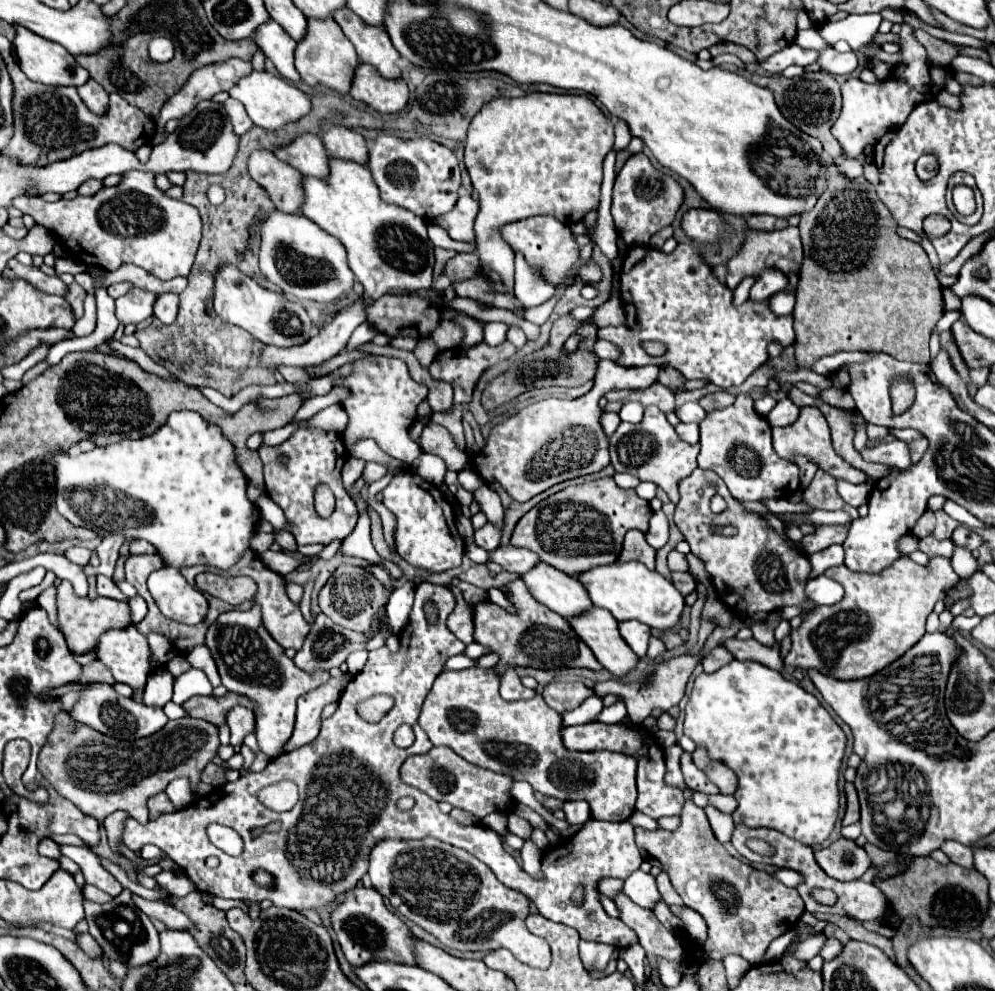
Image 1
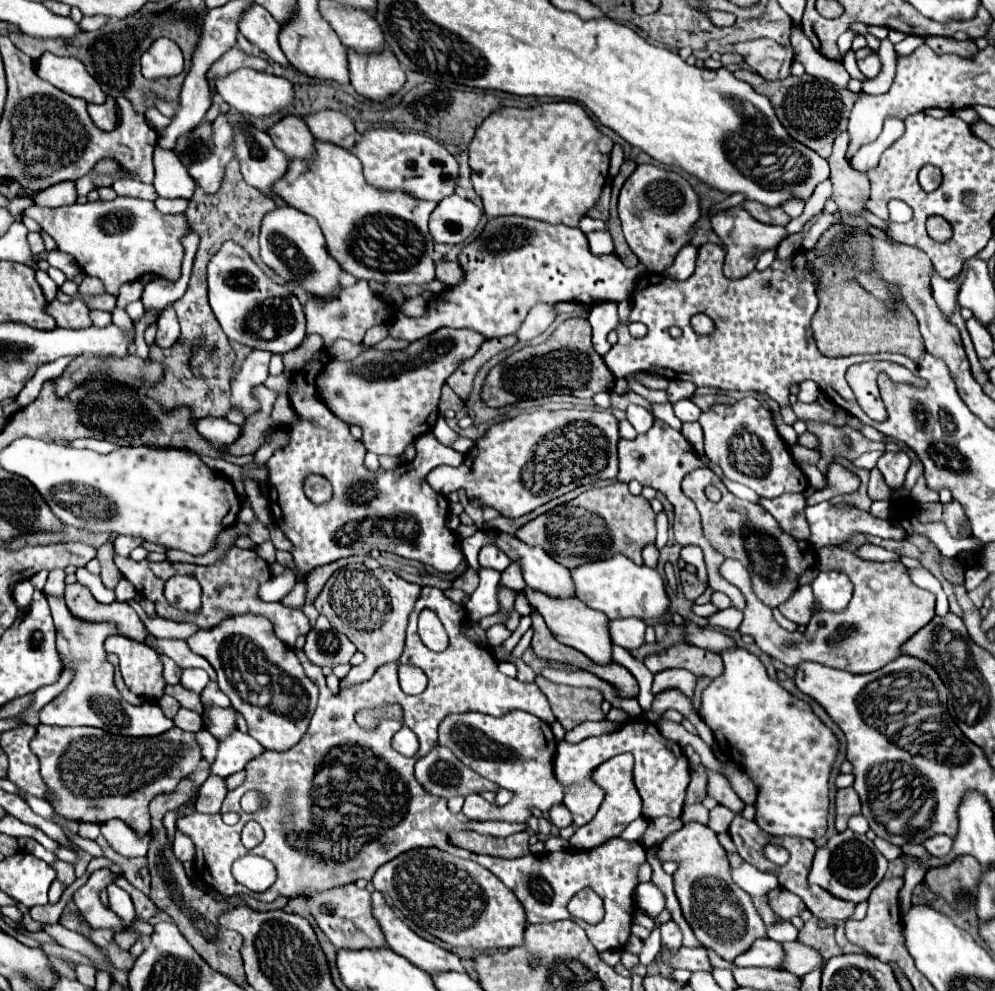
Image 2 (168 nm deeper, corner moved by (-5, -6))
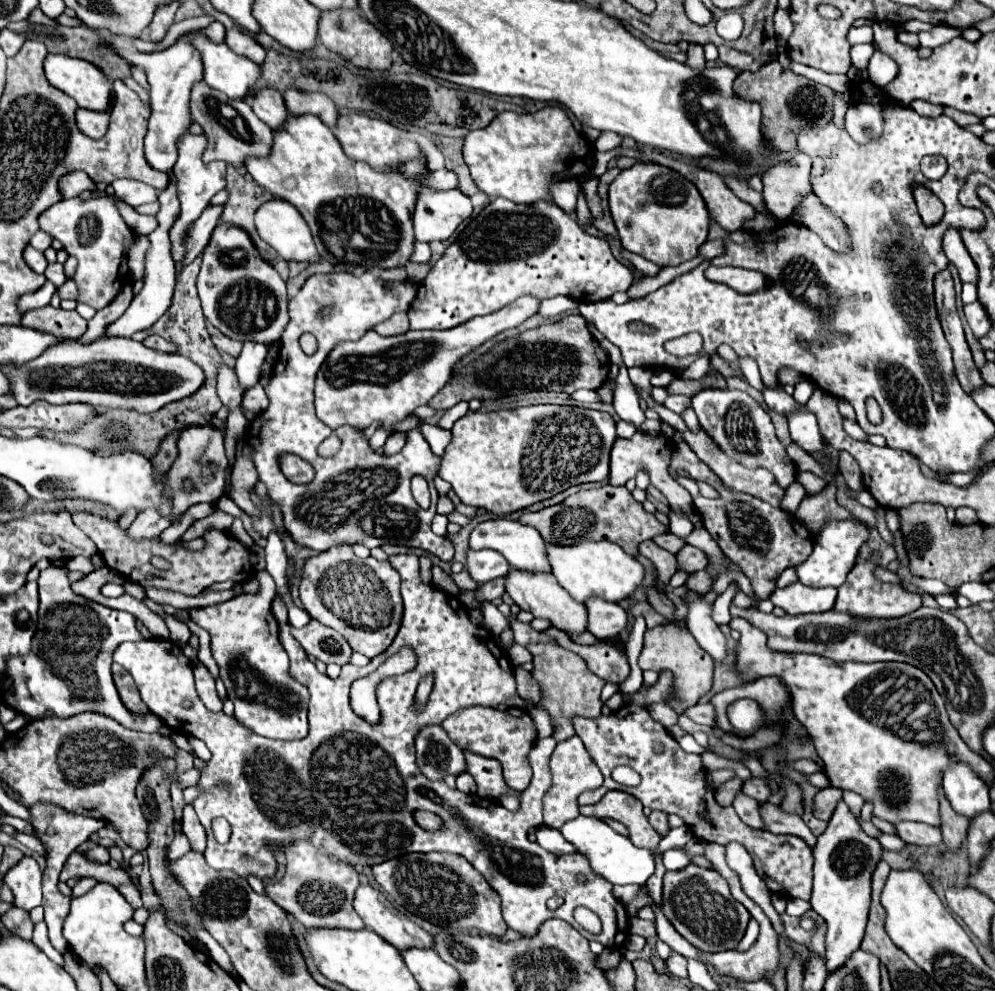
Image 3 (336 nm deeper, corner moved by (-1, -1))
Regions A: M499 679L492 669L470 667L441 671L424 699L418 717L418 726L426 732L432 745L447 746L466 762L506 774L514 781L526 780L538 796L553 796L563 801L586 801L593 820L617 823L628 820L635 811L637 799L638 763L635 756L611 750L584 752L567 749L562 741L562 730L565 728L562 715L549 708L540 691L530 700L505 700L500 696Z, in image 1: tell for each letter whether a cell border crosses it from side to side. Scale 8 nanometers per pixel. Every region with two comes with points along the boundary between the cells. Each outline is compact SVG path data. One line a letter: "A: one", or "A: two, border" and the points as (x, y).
A: one

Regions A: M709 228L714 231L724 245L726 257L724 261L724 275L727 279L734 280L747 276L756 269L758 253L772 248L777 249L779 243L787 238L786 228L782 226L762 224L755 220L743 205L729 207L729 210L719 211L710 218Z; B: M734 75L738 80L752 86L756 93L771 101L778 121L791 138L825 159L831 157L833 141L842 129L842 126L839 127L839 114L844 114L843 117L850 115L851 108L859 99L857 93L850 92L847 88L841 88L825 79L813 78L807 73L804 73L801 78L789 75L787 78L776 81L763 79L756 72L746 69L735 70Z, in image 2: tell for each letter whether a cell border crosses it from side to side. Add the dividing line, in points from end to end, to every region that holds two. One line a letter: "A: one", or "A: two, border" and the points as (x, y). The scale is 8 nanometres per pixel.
A: one
B: one

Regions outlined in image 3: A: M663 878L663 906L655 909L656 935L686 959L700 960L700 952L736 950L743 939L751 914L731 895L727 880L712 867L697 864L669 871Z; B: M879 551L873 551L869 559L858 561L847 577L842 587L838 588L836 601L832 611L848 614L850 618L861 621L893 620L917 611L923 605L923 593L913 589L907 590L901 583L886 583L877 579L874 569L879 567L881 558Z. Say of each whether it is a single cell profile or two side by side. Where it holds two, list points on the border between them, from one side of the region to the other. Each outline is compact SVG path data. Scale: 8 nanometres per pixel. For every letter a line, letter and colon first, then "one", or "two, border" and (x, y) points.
A: two, border (662, 909), (671, 925), (699, 952)
B: one

